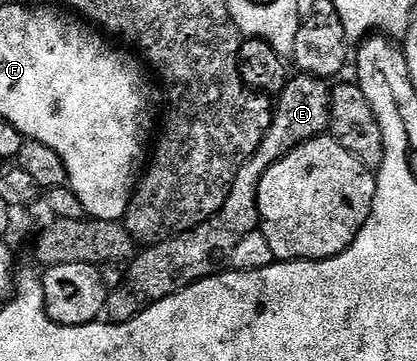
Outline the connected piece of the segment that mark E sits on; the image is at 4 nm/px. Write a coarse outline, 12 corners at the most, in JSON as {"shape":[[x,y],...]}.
{"shape":[[296,73],[217,215],[144,247],[108,292],[128,323],[217,274],[259,228],[258,185],[332,122],[325,80]]}

